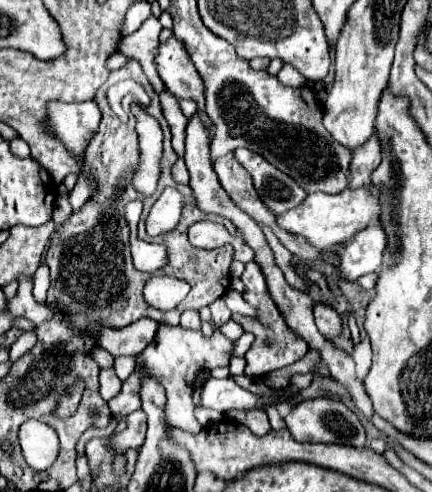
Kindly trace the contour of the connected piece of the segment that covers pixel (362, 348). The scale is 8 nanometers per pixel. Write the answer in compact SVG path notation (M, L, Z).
M365 339L354 347L352 357L355 363L363 368L364 372L368 372L372 363L372 355L373 352L370 341Z

